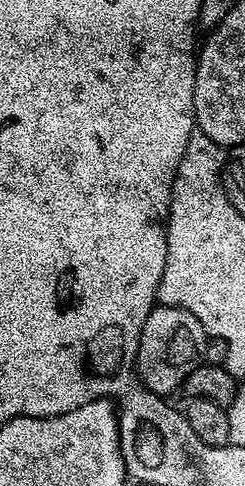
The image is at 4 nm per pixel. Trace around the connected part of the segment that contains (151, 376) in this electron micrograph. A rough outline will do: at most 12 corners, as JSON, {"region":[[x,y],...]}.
{"region":[[154,307],[135,371],[157,396],[202,363],[206,330],[182,308]]}

